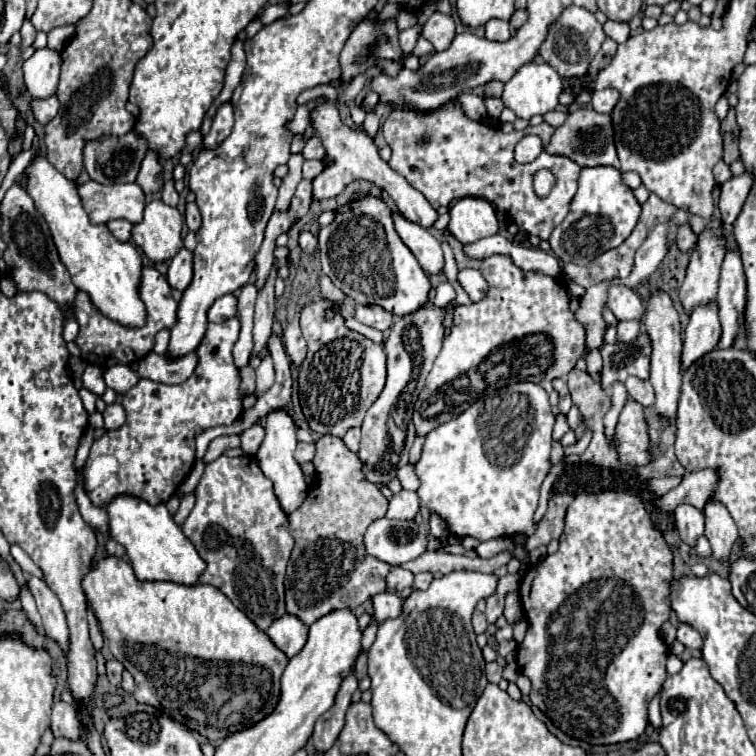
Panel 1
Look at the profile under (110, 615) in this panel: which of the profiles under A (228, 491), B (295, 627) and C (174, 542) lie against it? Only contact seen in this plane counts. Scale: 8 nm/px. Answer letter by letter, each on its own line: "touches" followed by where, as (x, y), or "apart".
A: touches (234, 605)
B: touches (276, 645)
C: touches (159, 580)

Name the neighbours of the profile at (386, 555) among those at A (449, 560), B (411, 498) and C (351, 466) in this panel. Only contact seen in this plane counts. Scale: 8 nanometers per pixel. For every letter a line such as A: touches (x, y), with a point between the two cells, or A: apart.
A: touches (416, 557)
B: touches (398, 519)
C: touches (365, 546)

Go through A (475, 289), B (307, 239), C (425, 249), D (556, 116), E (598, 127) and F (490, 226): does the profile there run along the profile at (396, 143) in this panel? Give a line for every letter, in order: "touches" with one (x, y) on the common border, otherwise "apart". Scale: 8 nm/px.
A: apart
B: apart
C: apart
D: touches (550, 124)
E: touches (564, 156)
F: touches (480, 198)

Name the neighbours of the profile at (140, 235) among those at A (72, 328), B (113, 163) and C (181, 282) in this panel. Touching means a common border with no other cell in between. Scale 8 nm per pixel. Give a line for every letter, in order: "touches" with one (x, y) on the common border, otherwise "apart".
A: apart
B: apart
C: touches (176, 253)

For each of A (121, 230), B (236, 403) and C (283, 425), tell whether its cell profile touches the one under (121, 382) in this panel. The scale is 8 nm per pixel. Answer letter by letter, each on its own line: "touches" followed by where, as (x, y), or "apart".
A: apart
B: touches (131, 388)
C: apart

